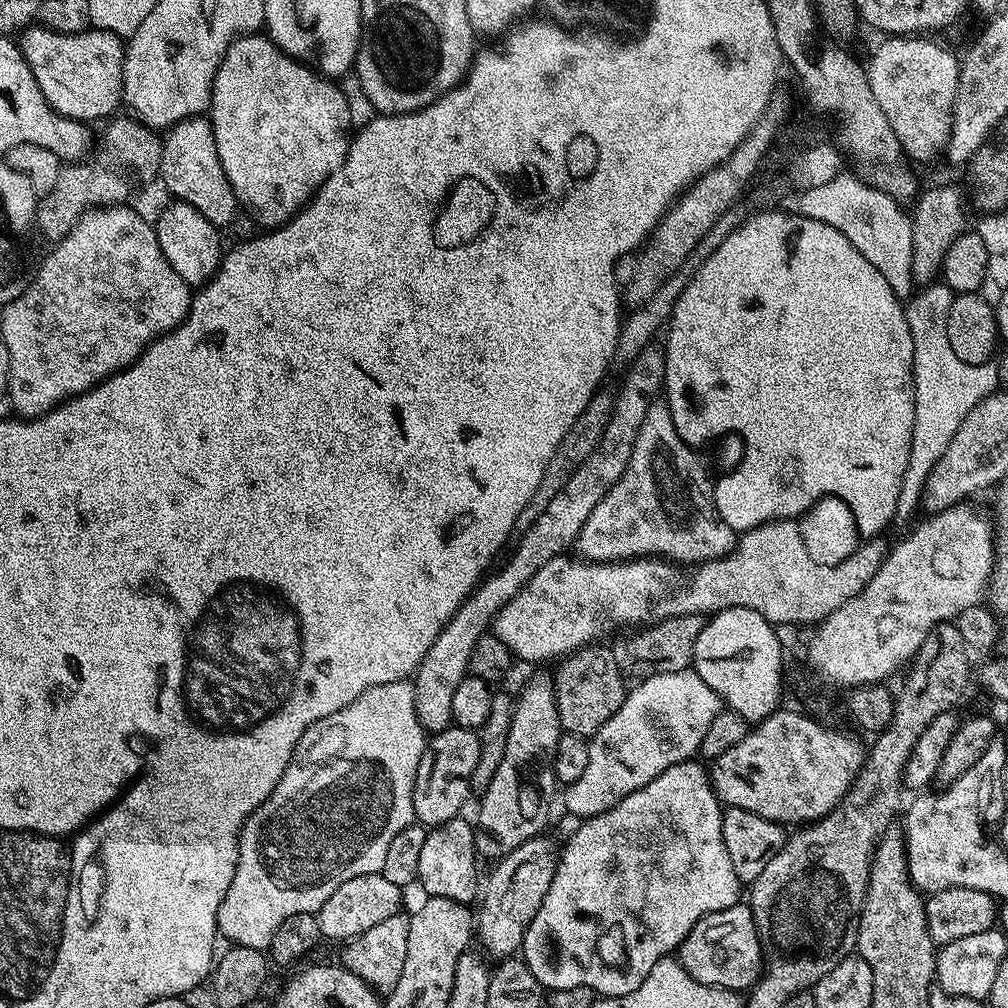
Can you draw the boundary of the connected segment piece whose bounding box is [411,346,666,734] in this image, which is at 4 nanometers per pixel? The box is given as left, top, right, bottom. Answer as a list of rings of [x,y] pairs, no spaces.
[[[649,346],[641,350],[628,369],[629,372],[615,393],[616,405],[610,414],[610,422],[606,422],[606,430],[590,458],[574,470],[570,482],[550,498],[550,506],[538,514],[538,518],[528,528],[519,533],[520,541],[512,552],[512,557],[491,574],[485,575],[480,583],[473,588],[464,600],[464,604],[450,618],[448,625],[434,638],[434,646],[426,650],[426,658],[411,677],[414,686],[414,710],[418,714],[418,722],[424,727],[425,733],[435,734],[452,724],[450,705],[454,702],[454,690],[458,682],[469,675],[468,663],[470,654],[474,652],[474,642],[491,629],[492,619],[530,582],[534,574],[550,558],[561,555],[564,547],[575,545],[576,535],[586,526],[586,518],[602,502],[602,498],[622,478],[626,466],[630,462],[630,454],[634,450],[634,442],[638,438],[638,430],[642,430],[642,418],[646,418],[646,410],[661,395],[666,374],[665,349]]]

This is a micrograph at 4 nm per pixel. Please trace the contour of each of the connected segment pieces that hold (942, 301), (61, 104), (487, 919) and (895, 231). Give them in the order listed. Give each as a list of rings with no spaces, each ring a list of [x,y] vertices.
[[[933,282],[923,285],[904,304],[904,317],[910,326],[910,338],[914,338],[914,390],[916,405],[914,406],[914,434],[910,446],[910,458],[906,462],[906,474],[902,478],[902,490],[898,494],[896,520],[908,520],[921,507],[924,495],[924,483],[934,470],[938,458],[946,454],[950,446],[950,438],[958,434],[958,426],[993,392],[997,391],[1000,379],[996,373],[995,363],[971,364],[962,362],[954,350],[950,350],[950,338],[946,338],[946,318],[948,305],[954,293],[947,284]]]
[[[29,26],[23,29],[18,43],[20,52],[26,58],[30,70],[34,74],[34,82],[38,82],[38,90],[42,90],[46,102],[60,116],[71,120],[93,122],[92,120],[100,120],[103,116],[110,115],[116,107],[121,107],[126,44],[113,32],[103,32],[100,28],[92,28],[78,34],[62,34],[43,26]]]
[[[544,834],[531,836],[522,842],[522,846],[495,861],[493,868],[496,869],[489,874],[485,884],[483,881],[482,895],[478,900],[478,940],[484,943],[483,951],[489,957],[512,958],[524,947],[526,930],[534,914],[538,914],[538,906],[542,906],[546,890],[550,890],[550,882],[554,882],[558,848],[546,837]]]
[[[839,174],[830,179],[830,182],[823,183],[822,186],[814,186],[801,191],[798,196],[800,197],[798,211],[801,216],[814,218],[818,222],[826,222],[826,226],[832,226],[834,230],[842,230],[842,234],[846,238],[850,238],[850,242],[858,250],[858,254],[862,254],[862,258],[866,258],[866,262],[870,262],[870,266],[874,266],[874,270],[878,270],[878,274],[882,274],[882,278],[886,278],[886,283],[890,286],[890,290],[894,290],[897,298],[902,302],[907,301],[914,292],[912,279],[914,238],[912,237],[911,215],[901,201],[886,194],[880,188],[872,187],[871,183],[861,180],[856,176]]]

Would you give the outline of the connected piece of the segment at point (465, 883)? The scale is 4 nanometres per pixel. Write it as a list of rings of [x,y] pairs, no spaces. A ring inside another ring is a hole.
[[[463,815],[450,818],[450,822],[442,822],[437,828],[429,828],[426,834],[426,842],[422,842],[422,851],[418,857],[418,874],[415,883],[420,884],[425,897],[437,896],[448,898],[459,904],[471,905],[478,896],[478,880],[476,884],[476,828]]]

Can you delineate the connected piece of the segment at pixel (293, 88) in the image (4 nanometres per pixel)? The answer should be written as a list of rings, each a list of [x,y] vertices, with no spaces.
[[[241,34],[236,37],[234,43],[226,50],[226,54],[218,66],[216,77],[212,83],[210,119],[214,130],[214,142],[218,150],[218,162],[222,162],[222,170],[234,190],[239,207],[246,210],[247,215],[251,216],[257,225],[271,230],[279,228],[287,220],[292,219],[326,182],[328,175],[346,158],[350,143],[348,127],[352,124],[352,108],[348,105],[347,94],[336,84],[339,83],[317,74],[313,68],[309,68],[307,64],[300,63],[293,56],[287,56],[272,39],[264,34]]]

